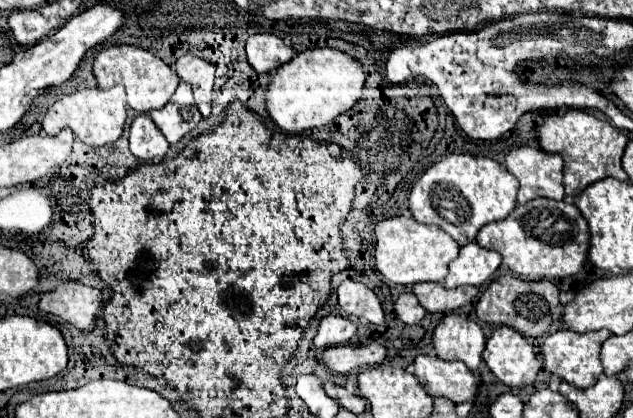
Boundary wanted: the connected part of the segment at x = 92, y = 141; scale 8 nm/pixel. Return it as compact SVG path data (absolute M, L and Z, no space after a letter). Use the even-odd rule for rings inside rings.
M114 86L110 90L90 88L90 90L78 90L70 96L64 96L64 100L56 102L56 112L62 108L62 120L64 124L88 146L106 146L114 144L122 132L126 122L126 92L122 86Z

